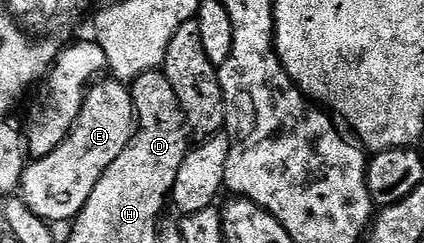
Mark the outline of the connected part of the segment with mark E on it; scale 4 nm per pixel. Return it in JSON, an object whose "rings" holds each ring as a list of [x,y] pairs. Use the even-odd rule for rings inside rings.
{"rings":[[[106,77],[102,83],[92,84],[85,94],[83,107],[73,126],[73,130],[68,134],[66,140],[55,150],[42,159],[30,162],[25,168],[23,182],[23,198],[25,204],[32,209],[36,215],[43,217],[50,225],[57,223],[68,224],[77,218],[77,215],[87,205],[99,177],[111,165],[111,161],[120,156],[135,135],[137,120],[132,95],[128,86],[120,79]]]}

